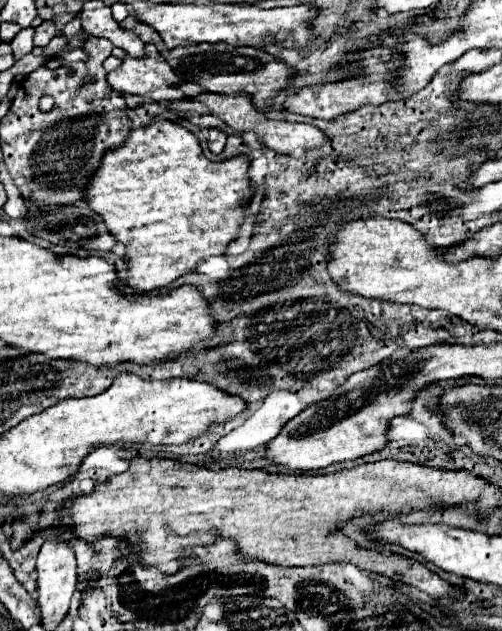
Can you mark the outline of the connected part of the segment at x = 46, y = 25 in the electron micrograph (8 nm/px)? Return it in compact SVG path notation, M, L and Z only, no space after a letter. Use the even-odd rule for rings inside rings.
M42 22L38 28L36 28L36 34L34 34L34 46L48 46L48 42L56 36L56 26L54 22Z

